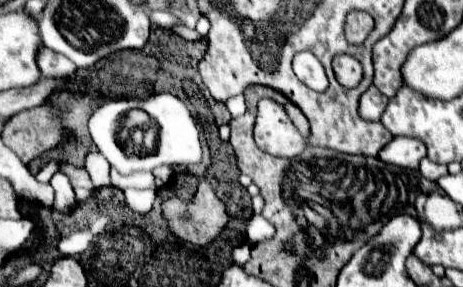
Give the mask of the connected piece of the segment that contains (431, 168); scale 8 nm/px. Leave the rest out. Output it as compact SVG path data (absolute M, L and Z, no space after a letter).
M423 158L423 160L421 160L421 166L419 166L419 172L421 172L425 178L437 180L437 178L441 178L443 174L447 174L447 168L445 168L443 164L431 162L429 158Z

